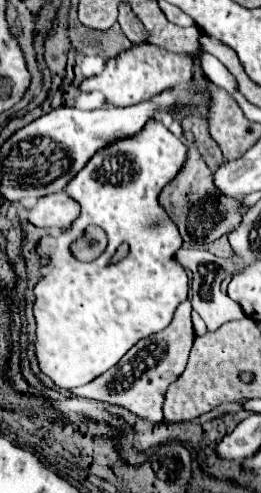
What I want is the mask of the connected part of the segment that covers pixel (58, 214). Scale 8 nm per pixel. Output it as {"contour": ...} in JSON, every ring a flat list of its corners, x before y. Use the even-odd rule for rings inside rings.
{"contour":[[56,193,40,197,40,203,30,209,28,221,36,227,48,227,51,231,65,231,80,215,80,205,68,193]]}

